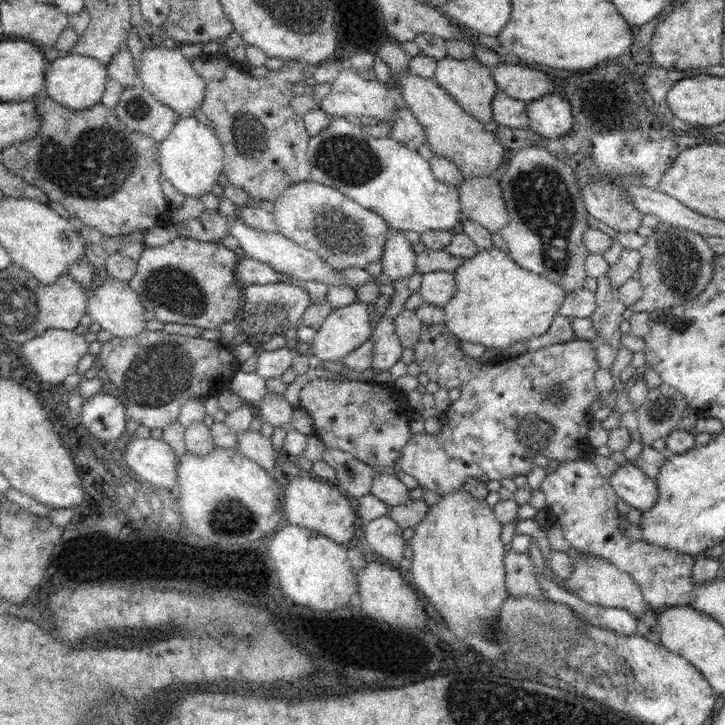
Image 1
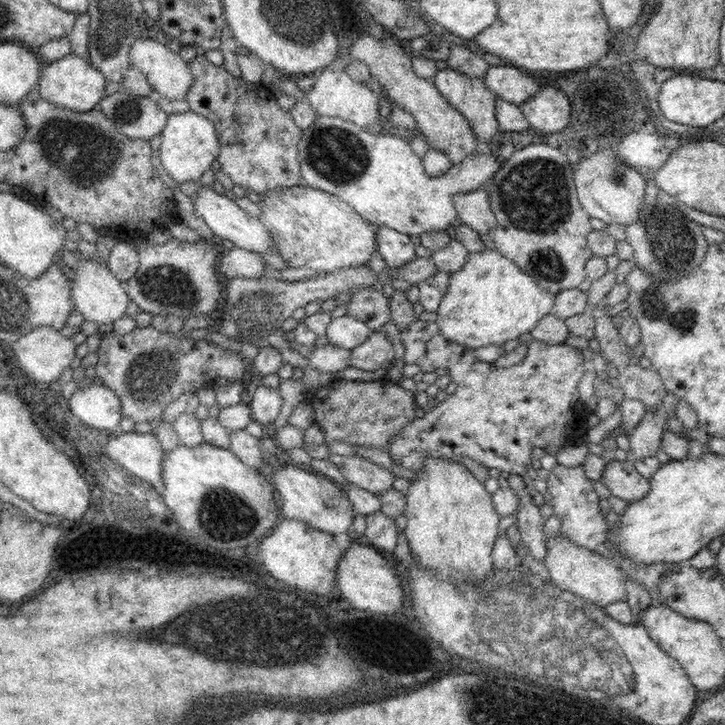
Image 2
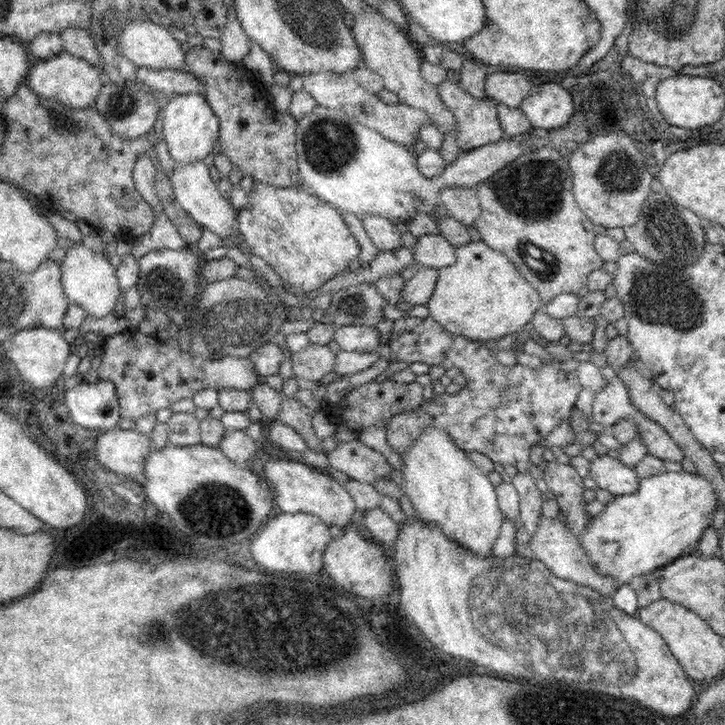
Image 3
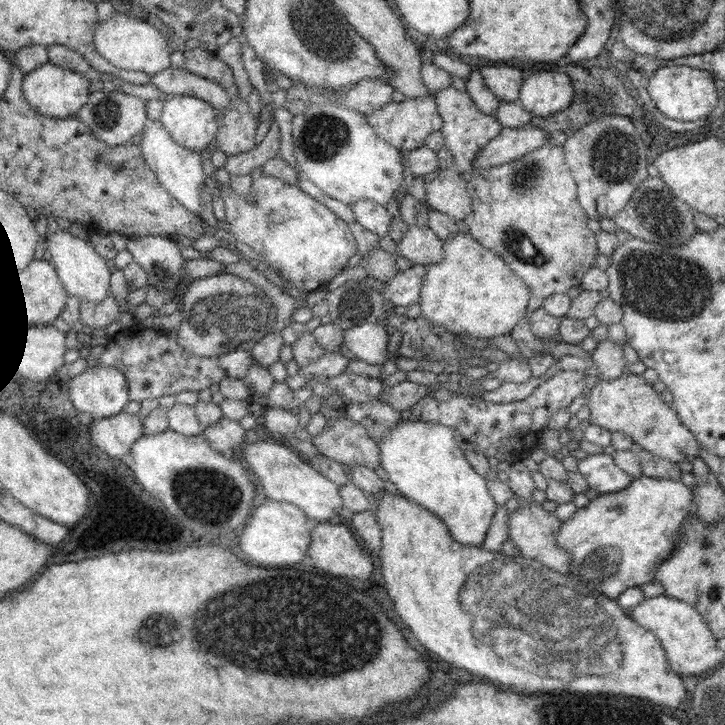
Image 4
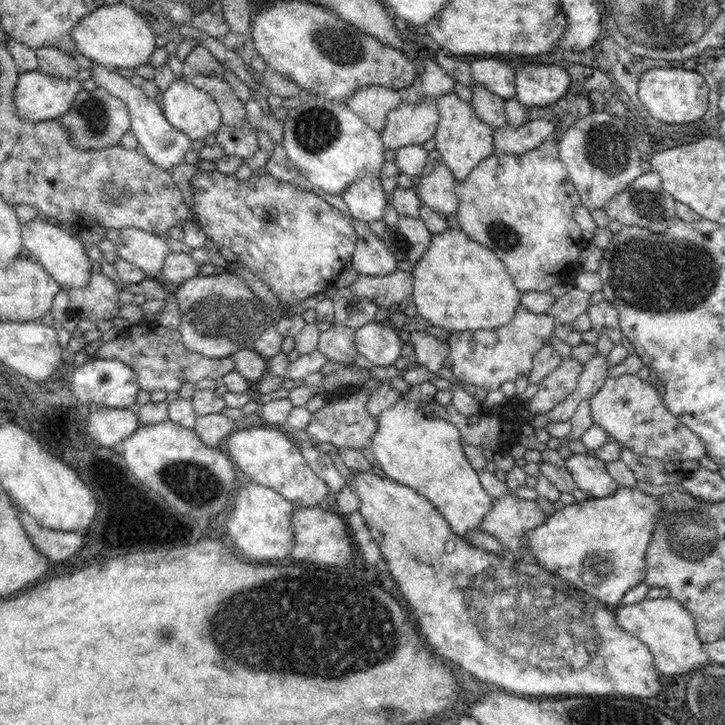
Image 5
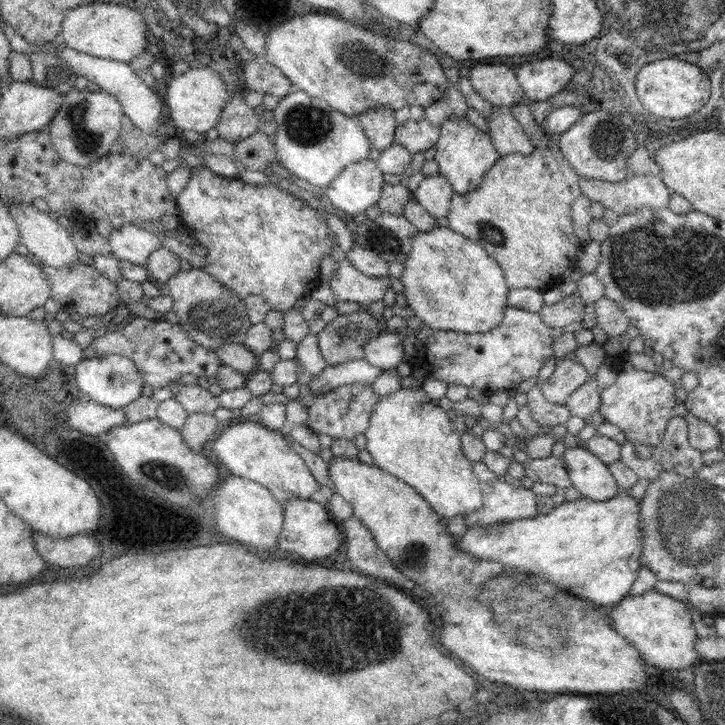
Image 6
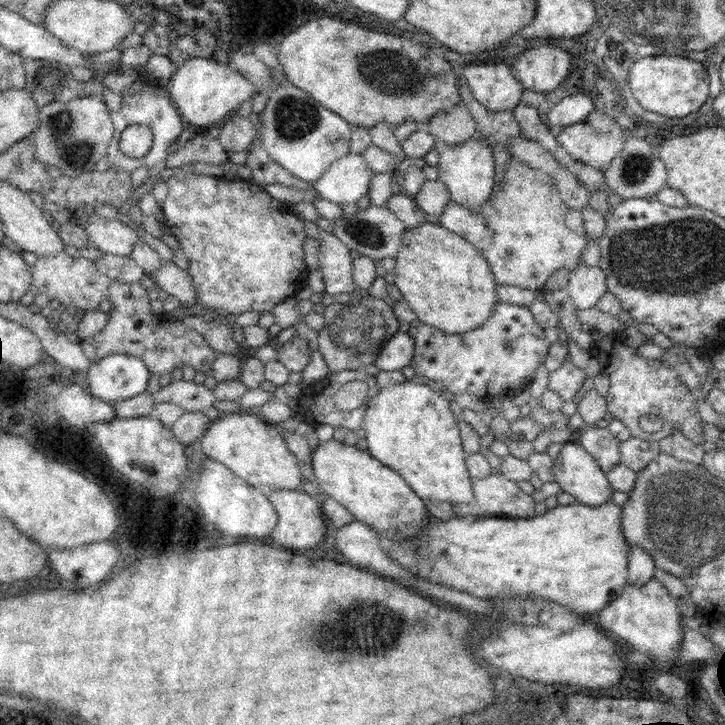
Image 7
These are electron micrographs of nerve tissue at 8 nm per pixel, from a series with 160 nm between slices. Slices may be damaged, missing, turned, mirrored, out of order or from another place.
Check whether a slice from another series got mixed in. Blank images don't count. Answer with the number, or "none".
none

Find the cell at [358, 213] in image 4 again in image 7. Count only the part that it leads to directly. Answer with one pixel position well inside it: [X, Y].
[347, 181]

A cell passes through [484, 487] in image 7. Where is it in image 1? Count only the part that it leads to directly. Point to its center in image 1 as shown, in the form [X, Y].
[595, 581]

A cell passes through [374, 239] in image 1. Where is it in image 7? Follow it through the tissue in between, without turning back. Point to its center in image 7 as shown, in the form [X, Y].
[244, 250]

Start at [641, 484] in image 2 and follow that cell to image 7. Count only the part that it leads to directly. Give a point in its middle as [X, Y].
[576, 472]

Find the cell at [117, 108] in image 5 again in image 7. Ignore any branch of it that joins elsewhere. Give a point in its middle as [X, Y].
[72, 136]

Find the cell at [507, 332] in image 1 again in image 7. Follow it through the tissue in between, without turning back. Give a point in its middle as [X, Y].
[448, 284]

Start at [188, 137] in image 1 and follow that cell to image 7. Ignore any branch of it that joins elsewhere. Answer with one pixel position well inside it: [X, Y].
[203, 91]

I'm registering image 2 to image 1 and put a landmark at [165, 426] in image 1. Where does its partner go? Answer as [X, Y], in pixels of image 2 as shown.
[164, 429]

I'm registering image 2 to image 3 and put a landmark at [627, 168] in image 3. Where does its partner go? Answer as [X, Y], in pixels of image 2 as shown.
[623, 164]

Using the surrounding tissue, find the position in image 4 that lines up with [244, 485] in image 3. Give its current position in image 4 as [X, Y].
[242, 479]

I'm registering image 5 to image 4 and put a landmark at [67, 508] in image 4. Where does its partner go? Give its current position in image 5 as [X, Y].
[72, 511]

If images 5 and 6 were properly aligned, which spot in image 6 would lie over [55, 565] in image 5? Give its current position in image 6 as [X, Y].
[53, 559]

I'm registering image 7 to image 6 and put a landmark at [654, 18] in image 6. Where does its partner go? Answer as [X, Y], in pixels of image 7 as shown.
[654, 18]

